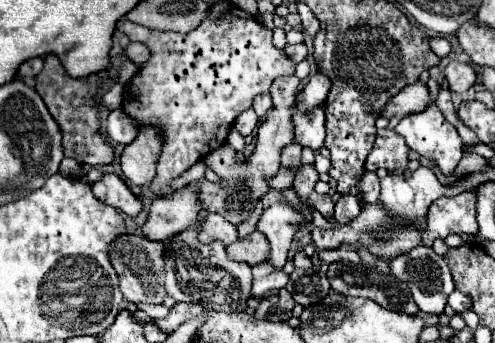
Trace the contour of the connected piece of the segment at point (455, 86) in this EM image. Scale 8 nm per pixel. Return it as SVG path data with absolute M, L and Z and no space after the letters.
M450 62L444 70L446 80L450 82L452 92L466 92L476 84L476 70L464 62Z

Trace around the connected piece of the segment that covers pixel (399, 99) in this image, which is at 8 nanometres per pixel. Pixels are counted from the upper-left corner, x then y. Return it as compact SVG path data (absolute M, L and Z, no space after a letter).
M416 82L404 90L400 90L396 94L396 98L390 100L388 108L384 108L382 116L386 118L394 118L394 116L408 116L408 114L414 114L414 112L422 112L426 110L426 106L432 104L432 98L430 98L430 92L428 92L428 86L424 82Z

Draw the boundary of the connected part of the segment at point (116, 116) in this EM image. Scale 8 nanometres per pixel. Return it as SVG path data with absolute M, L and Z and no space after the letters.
M116 108L110 112L108 122L106 122L106 136L112 138L114 142L122 142L122 144L130 144L136 134L138 134L136 122L124 112L124 108Z

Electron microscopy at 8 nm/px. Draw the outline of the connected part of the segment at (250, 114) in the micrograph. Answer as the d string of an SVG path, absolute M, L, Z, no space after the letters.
M252 108L242 112L234 121L233 128L236 129L243 137L251 134L259 125L259 118Z

